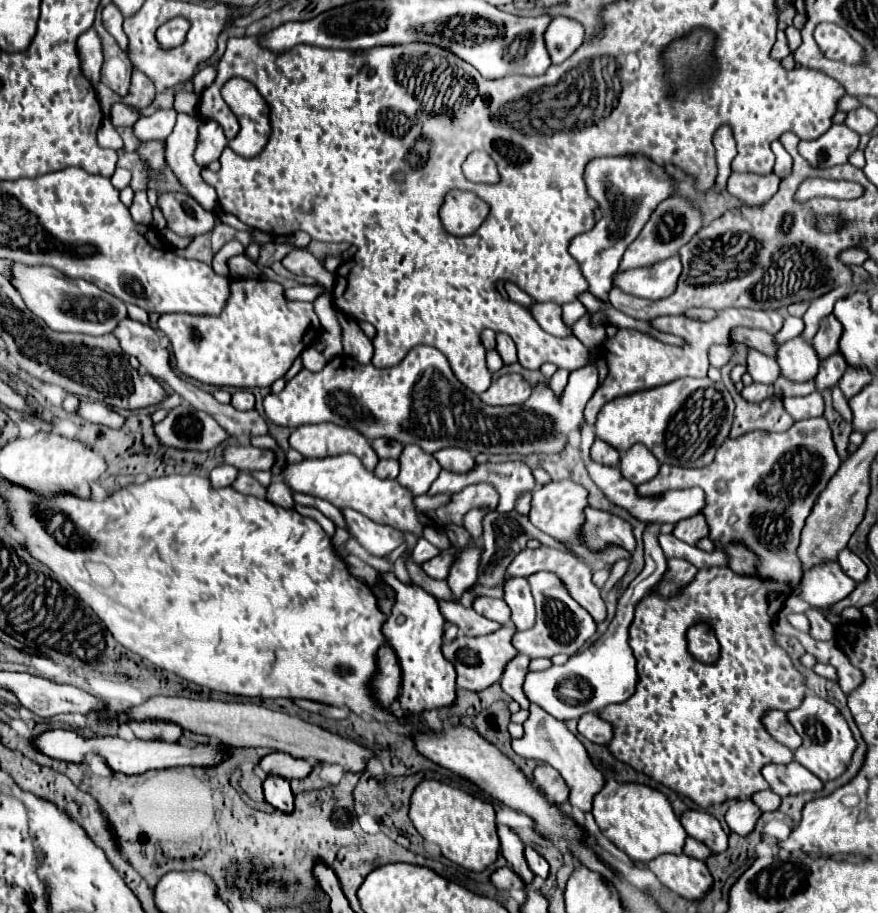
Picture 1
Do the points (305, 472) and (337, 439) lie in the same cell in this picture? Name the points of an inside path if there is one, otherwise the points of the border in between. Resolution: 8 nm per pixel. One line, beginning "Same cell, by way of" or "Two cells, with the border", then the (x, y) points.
Two cells, with the border (304, 459), (326, 458), (351, 453), (359, 458), (367, 470), (374, 471)

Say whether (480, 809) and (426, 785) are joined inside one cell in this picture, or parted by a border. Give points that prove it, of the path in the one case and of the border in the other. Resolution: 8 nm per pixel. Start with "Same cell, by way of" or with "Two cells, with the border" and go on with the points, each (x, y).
Same cell, by way of (476, 808), (456, 795)

